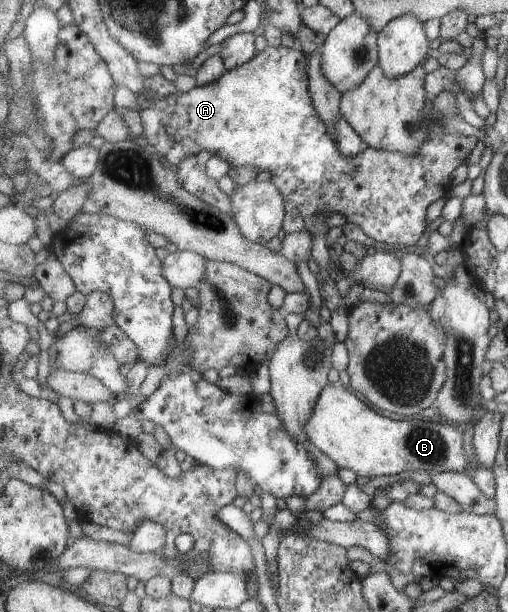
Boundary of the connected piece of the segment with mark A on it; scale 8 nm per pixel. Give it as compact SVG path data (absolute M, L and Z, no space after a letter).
M268 45L240 68L227 70L216 82L196 86L188 92L174 86L160 73L146 77L146 86L154 90L156 96L152 100L142 94L136 96L140 104L138 114L146 126L147 142L164 154L172 166L178 166L188 156L206 151L230 166L250 166L258 172L270 172L274 184L284 195L286 216L283 231L286 234L306 230L308 216L339 212L344 214L347 222L358 226L376 242L405 246L418 244L430 224L428 208L436 200L446 198L453 187L451 180L454 170L462 164L467 165L479 138L468 138L462 134L449 137L442 133L410 156L368 147L356 158L348 158L340 152L339 144L330 136L328 126L318 118L318 110L314 108L314 100L310 96L308 70L308 58L297 46L285 48L282 45Z

